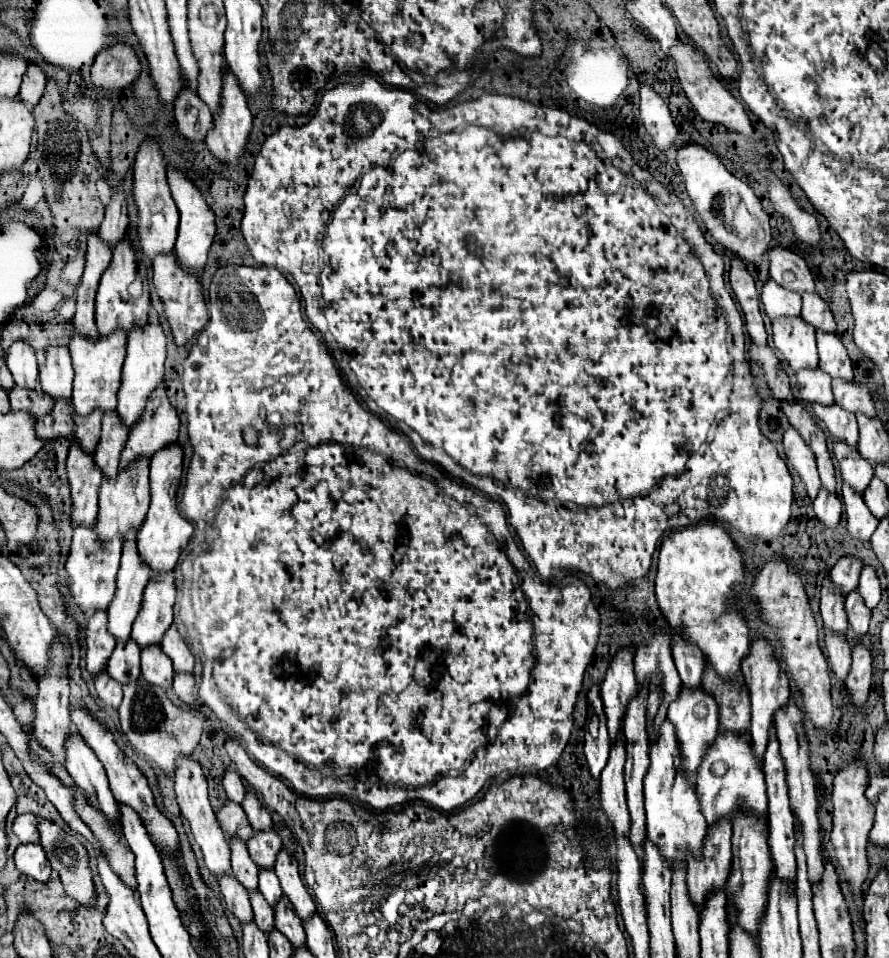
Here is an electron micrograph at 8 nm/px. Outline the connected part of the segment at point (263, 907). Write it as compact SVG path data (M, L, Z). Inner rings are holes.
M258 892L258 896L250 896L250 902L252 902L252 908L254 908L254 922L256 922L256 926L264 934L270 934L276 928L276 924L274 924L274 910L270 908L270 904L266 904L266 900L262 900L260 892Z

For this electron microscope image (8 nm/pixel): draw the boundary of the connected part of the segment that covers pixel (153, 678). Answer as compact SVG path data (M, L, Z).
M146 648L146 652L142 652L142 678L164 690L172 688L174 670L160 648Z

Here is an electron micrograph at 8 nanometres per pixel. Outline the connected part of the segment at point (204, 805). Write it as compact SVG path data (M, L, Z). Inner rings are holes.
M190 758L178 760L174 780L176 780L176 798L178 798L178 804L180 804L180 812L190 822L194 840L196 840L196 844L200 846L200 850L204 854L206 868L218 878L220 876L230 876L232 874L230 844L228 844L226 836L222 836L222 830L218 828L218 820L216 820L216 814L212 812L212 806L210 806L210 800L208 800L208 786L206 786L206 778L202 774L200 764L196 760L190 760Z

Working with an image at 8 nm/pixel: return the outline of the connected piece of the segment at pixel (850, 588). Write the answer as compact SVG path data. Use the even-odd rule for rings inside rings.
M840 558L830 570L832 586L838 594L848 596L858 588L858 572L862 570L862 562L856 558Z

